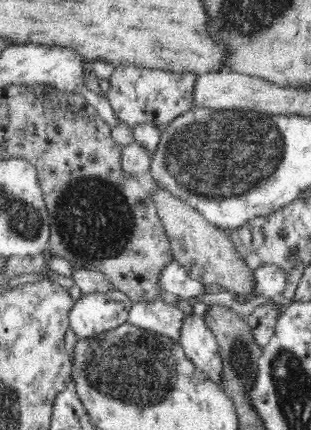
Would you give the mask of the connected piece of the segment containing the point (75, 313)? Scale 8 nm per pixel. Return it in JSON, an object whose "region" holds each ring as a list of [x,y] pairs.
{"region":[[[117,288],[82,294],[71,306],[70,328],[77,338],[115,329],[128,321],[132,302],[132,298]]]}

